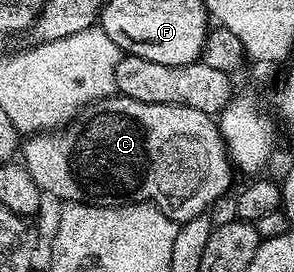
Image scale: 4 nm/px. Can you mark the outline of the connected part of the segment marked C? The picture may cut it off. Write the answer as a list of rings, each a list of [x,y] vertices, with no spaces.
[[[115,95],[113,97],[101,97],[90,105],[79,109],[68,124],[60,129],[51,129],[41,133],[27,136],[20,145],[20,161],[26,166],[26,170],[36,179],[38,186],[42,188],[43,194],[59,197],[59,202],[69,203],[75,201],[81,205],[99,205],[100,207],[116,207],[117,205],[136,205],[145,203],[155,205],[160,212],[168,215],[168,219],[177,221],[190,221],[193,217],[203,216],[213,201],[218,201],[230,189],[230,184],[236,178],[235,170],[230,163],[230,154],[226,151],[226,141],[218,129],[218,122],[211,114],[204,111],[196,111],[196,107],[187,105],[165,105],[164,103],[140,103],[140,99],[132,99]]]

